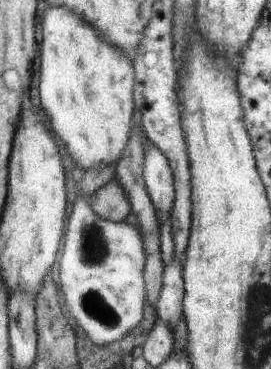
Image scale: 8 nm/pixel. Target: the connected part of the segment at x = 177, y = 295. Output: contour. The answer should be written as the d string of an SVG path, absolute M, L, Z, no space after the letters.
M174 258L170 265L163 269L162 289L156 303L157 317L174 334L175 326L183 317L184 282L182 277L183 264Z

